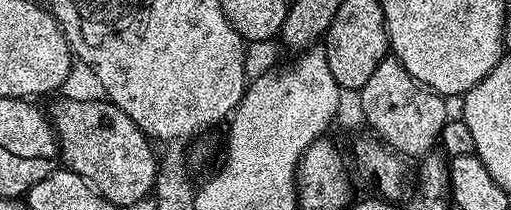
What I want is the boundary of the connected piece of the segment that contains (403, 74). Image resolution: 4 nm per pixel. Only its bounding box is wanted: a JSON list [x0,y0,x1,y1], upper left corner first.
[359,56,451,160]

